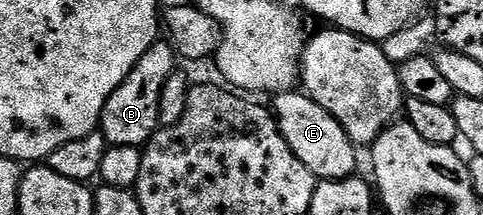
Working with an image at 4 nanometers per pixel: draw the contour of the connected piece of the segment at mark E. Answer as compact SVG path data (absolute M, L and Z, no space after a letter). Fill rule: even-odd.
M293 90L277 95L272 105L279 120L279 130L292 152L314 174L315 179L348 178L355 173L358 158L356 147L344 132L343 126L305 93Z

